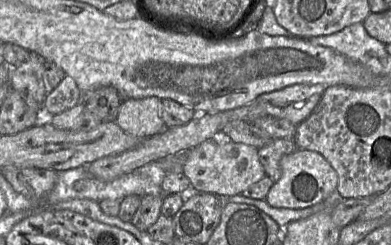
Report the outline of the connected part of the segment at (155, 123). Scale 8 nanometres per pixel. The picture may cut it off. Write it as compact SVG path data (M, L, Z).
M157 97L124 99L115 122L126 133L146 139L165 129L161 109L162 99Z

